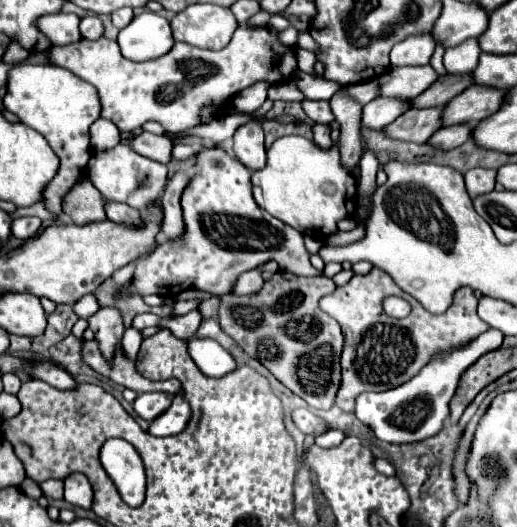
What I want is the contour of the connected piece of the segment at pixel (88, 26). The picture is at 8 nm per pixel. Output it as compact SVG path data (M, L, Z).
M87 16L81 20L81 36L87 40L99 40L103 36L103 24L97 16Z

